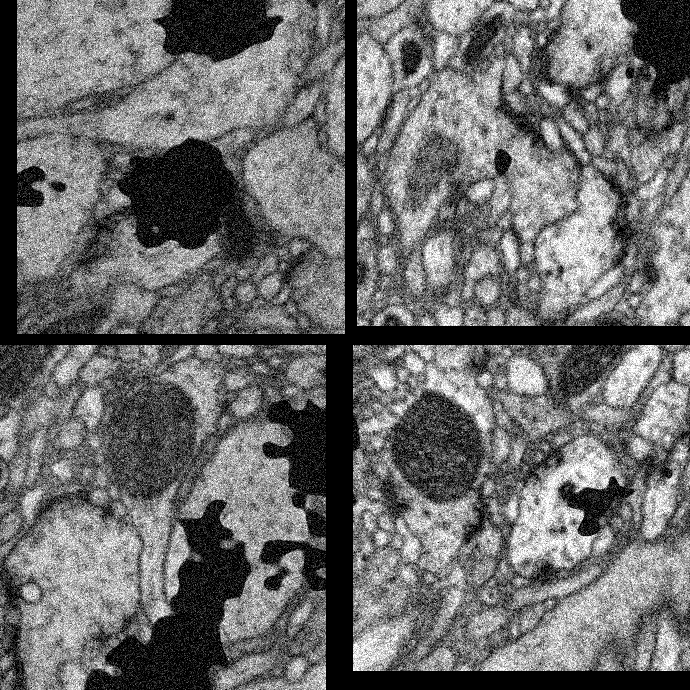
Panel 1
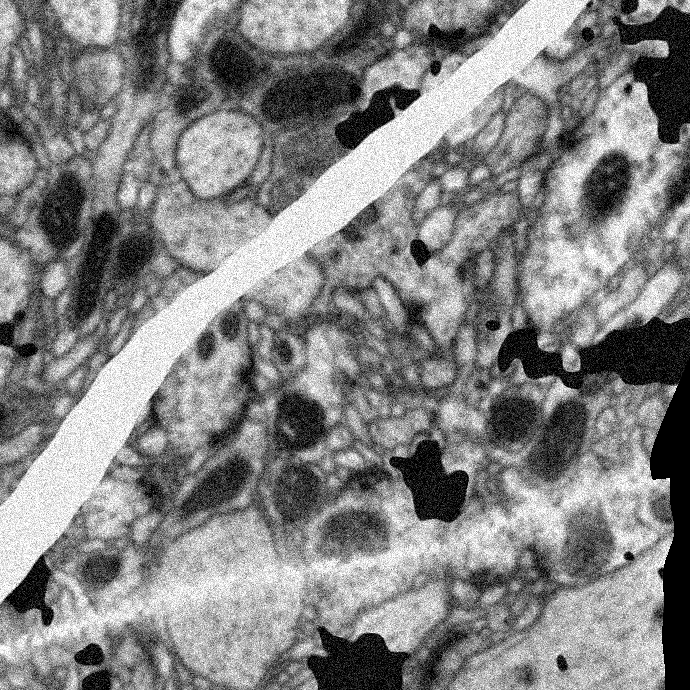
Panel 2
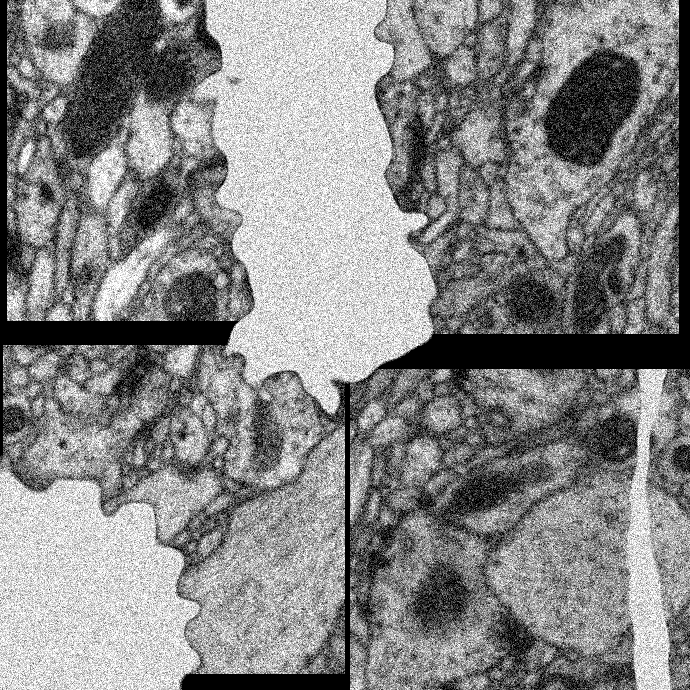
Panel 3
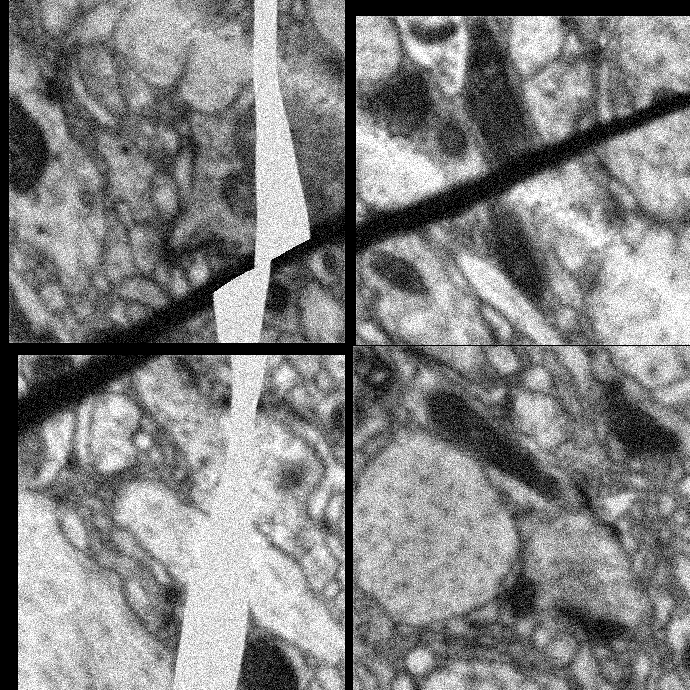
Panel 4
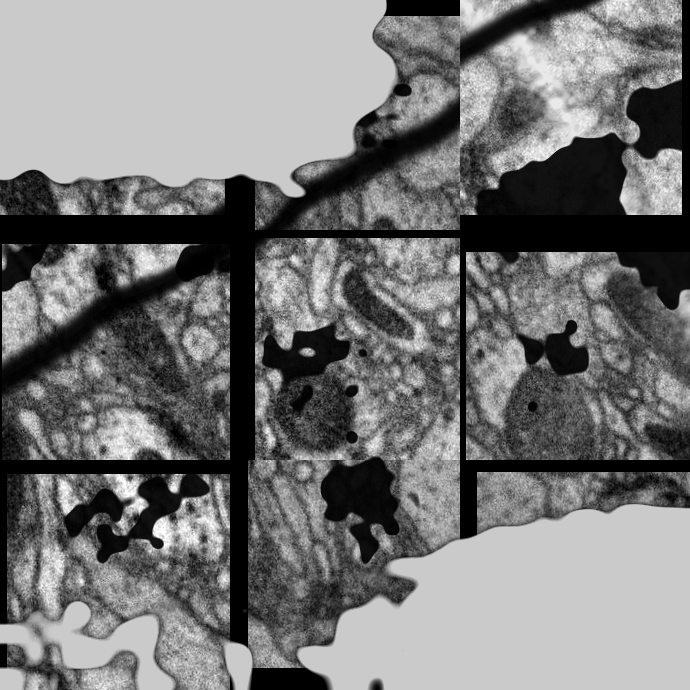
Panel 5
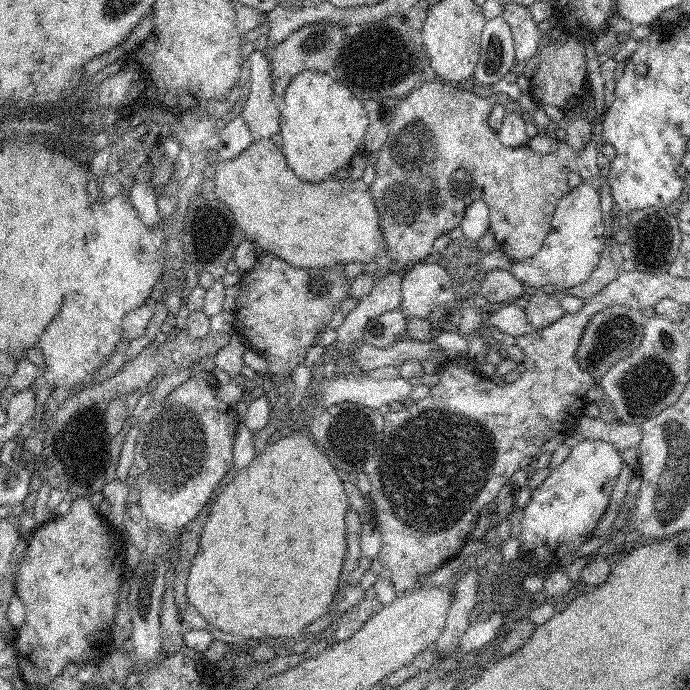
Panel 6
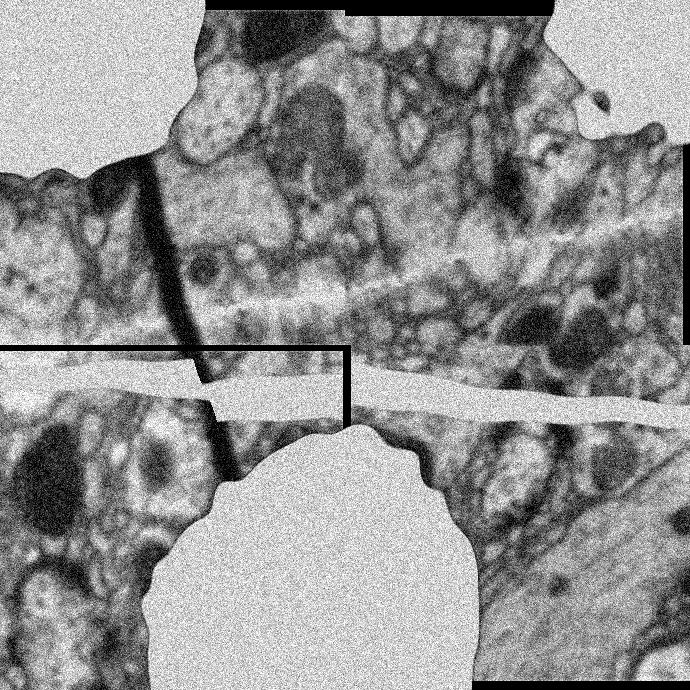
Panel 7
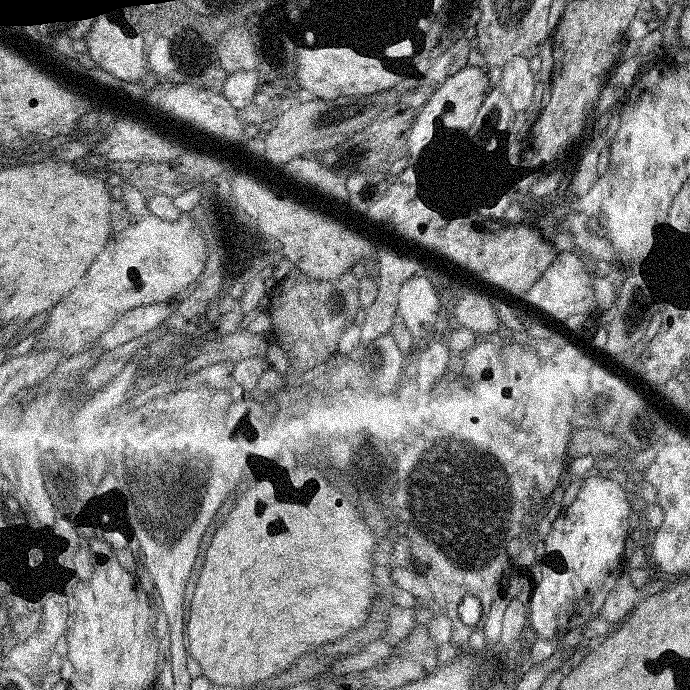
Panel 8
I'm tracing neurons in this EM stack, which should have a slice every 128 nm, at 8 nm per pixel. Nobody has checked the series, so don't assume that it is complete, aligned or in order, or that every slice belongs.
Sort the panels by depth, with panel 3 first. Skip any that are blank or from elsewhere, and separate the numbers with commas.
3, 4, 2, 7, 6, 8, 1, 5

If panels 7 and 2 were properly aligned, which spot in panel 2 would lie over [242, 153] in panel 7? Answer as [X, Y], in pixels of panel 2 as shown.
[239, 196]

